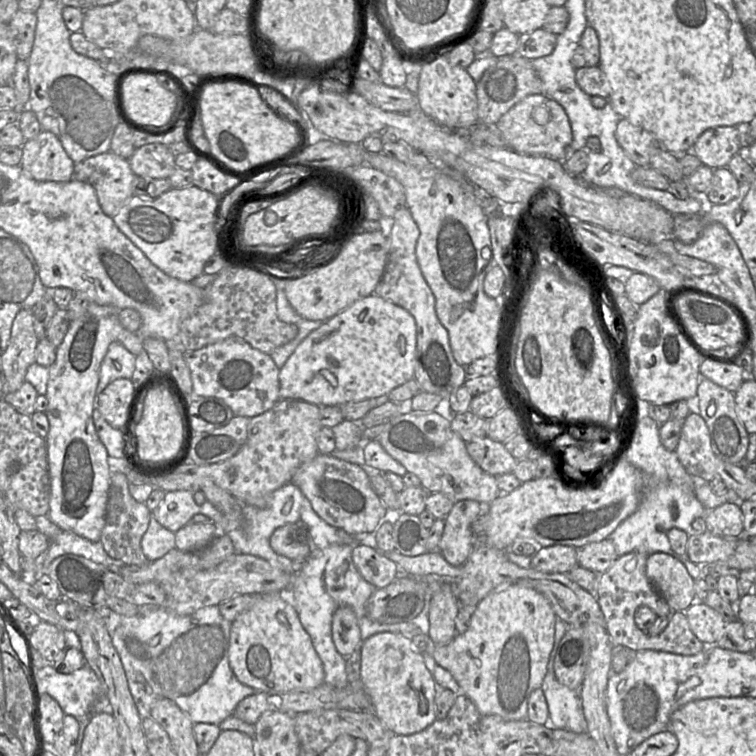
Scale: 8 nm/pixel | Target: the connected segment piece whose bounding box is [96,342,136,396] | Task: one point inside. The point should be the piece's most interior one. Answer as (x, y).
(118, 362)

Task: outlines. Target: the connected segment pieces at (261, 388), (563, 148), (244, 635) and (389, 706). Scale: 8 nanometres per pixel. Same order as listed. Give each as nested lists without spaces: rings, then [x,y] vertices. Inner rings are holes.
[[[228,338],[228,339],[216,342],[214,344],[204,346],[203,348],[200,348],[197,350],[183,351],[183,355],[191,374],[192,395],[202,396],[202,397],[215,397],[218,399],[221,399],[225,402],[225,404],[227,404],[230,407],[234,416],[243,416],[243,417],[253,418],[255,416],[261,415],[265,413],[266,411],[272,409],[276,405],[276,403],[281,400],[279,395],[279,388],[280,388],[279,368],[276,366],[276,364],[274,363],[270,355],[251,347],[248,343],[242,341],[241,339]]]
[[[543,94],[522,99],[499,119],[496,128],[506,145],[520,154],[564,161],[570,153],[573,134],[569,118],[559,103]]]
[[[284,593],[258,595],[252,606],[231,622],[229,665],[242,684],[258,692],[310,690],[324,683],[322,661]]]
[[[380,632],[361,642],[360,651],[361,680],[372,711],[386,730],[398,735],[411,735],[426,729],[436,720],[437,683],[425,665],[424,653],[416,650],[410,637]]]

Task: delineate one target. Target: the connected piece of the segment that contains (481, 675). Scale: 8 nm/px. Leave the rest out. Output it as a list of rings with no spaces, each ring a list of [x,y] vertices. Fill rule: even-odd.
[[[511,585],[494,589],[472,609],[468,629],[457,633],[445,645],[433,645],[431,656],[451,673],[462,693],[474,702],[480,713],[497,715],[505,720],[525,720],[529,696],[535,689],[541,688],[547,672],[554,642],[555,618],[549,600],[533,588]]]

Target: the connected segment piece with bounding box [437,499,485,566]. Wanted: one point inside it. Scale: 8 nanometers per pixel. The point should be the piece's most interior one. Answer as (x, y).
(457, 541)

